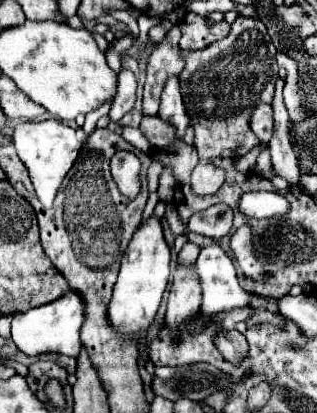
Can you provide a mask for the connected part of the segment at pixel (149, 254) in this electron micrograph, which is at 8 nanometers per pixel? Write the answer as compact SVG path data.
M151 216L147 222L139 224L121 258L119 278L115 282L113 298L109 302L109 320L119 332L133 334L135 340L139 340L139 332L151 326L167 286L165 282L169 280L169 262L171 262L171 250L165 242L161 220Z

